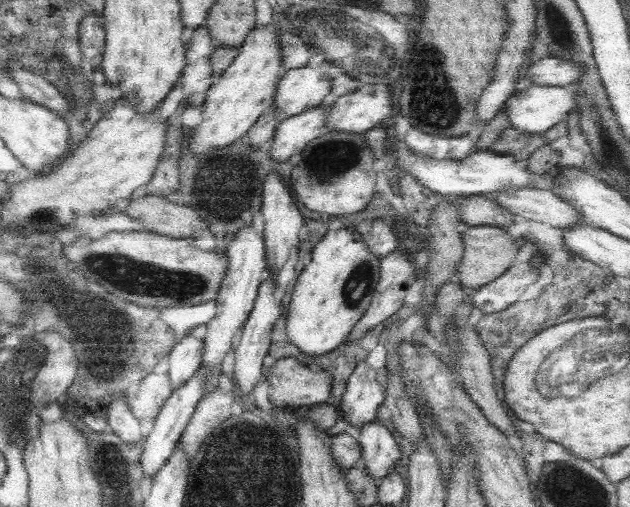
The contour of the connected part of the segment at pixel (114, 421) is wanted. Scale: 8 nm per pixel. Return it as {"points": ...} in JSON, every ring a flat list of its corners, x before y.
{"points":[[113,398,107,408,104,419,109,431,116,438,123,440,126,444,137,444,139,440,143,440,144,434,140,432,140,424,127,409,124,398]]}

